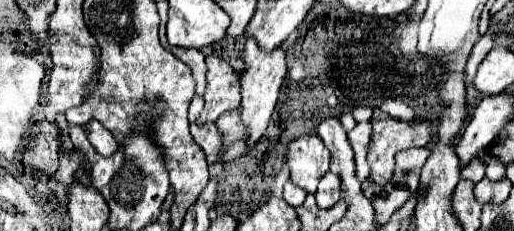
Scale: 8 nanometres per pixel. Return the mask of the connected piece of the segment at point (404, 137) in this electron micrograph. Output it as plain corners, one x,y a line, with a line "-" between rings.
373,110
373,140
369,148
371,180
385,184
393,176
395,154
413,146
427,146
433,136
429,122
403,122
383,110

